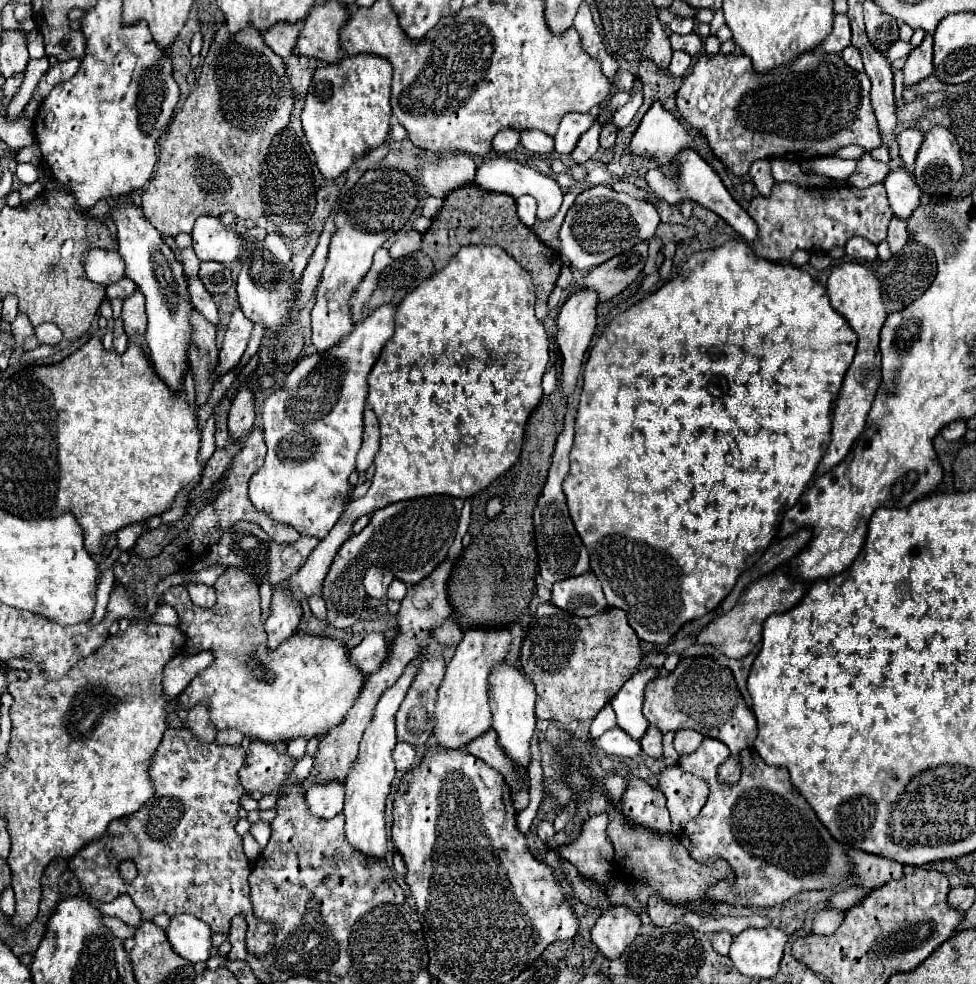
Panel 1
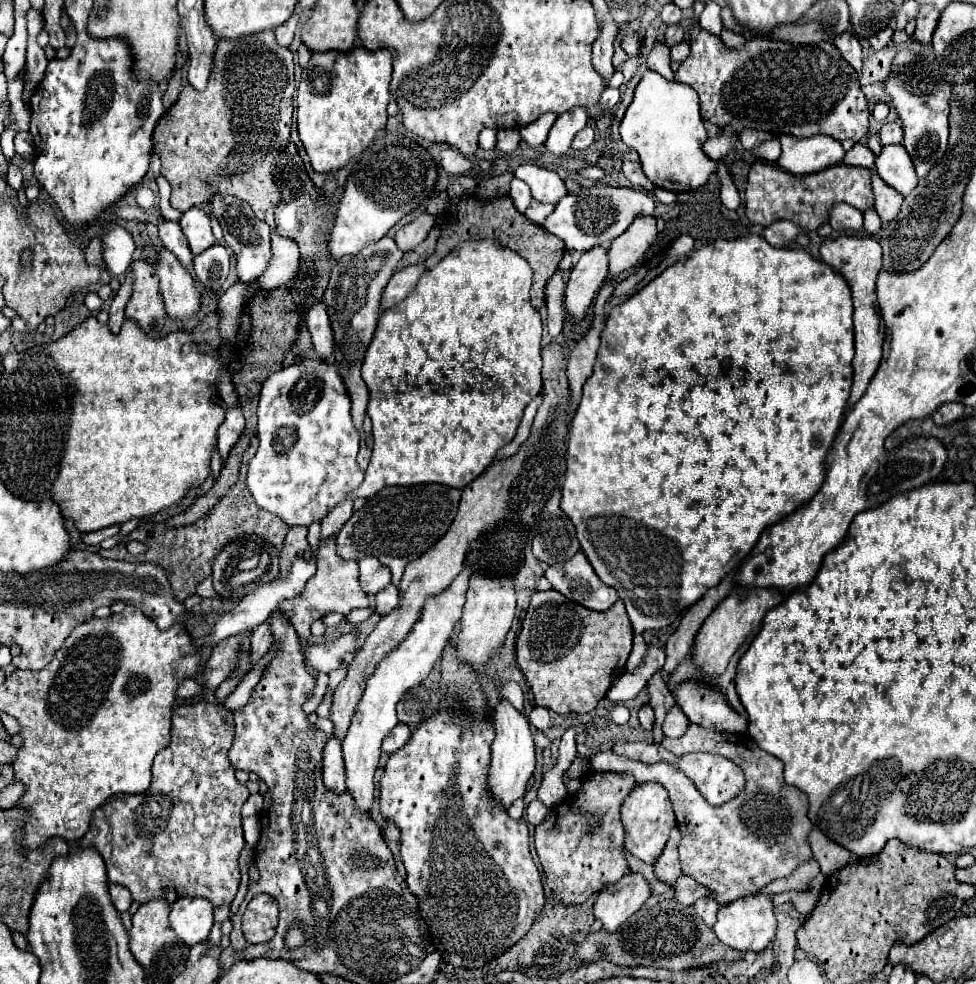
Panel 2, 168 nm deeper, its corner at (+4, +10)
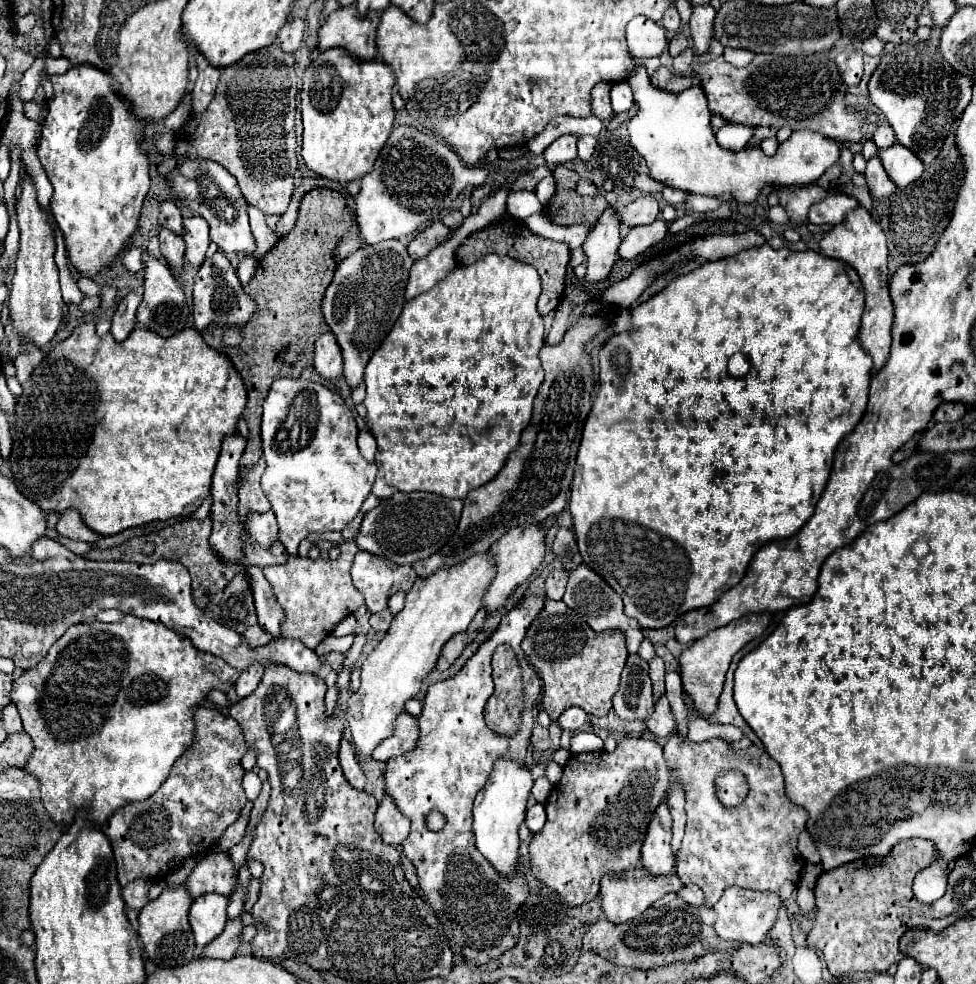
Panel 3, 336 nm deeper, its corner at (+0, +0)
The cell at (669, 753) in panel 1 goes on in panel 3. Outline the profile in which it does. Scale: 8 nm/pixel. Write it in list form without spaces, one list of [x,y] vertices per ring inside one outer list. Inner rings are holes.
[[[653,657],[651,665],[651,681],[653,681],[653,697],[659,699],[665,693],[665,669],[663,669],[663,659]]]

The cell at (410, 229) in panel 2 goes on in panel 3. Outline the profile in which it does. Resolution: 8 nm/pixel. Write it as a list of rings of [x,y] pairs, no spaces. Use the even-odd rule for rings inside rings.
[[[433,223],[429,227],[425,227],[411,243],[409,243],[409,255],[413,259],[421,259],[425,257],[433,247],[437,247],[439,243],[443,243],[445,239],[449,239],[451,229],[445,227],[443,223]]]

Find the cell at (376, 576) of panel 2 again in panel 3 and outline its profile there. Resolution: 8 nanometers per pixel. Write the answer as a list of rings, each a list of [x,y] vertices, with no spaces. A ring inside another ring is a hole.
[[[357,551],[351,567],[353,585],[365,597],[365,607],[371,613],[383,611],[387,601],[397,591],[409,591],[417,579],[411,565],[397,565],[381,555]]]

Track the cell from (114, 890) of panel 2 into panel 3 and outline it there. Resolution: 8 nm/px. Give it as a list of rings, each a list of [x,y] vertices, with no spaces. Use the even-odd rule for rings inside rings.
[[[135,879],[127,887],[123,887],[123,901],[127,909],[143,909],[149,901],[151,879]]]

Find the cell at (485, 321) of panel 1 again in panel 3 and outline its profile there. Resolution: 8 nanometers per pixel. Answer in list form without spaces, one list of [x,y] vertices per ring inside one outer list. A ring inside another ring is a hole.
[[[485,255],[473,265],[467,267],[457,267],[447,279],[437,283],[437,287],[417,295],[411,299],[405,307],[381,347],[371,355],[367,367],[365,367],[365,383],[367,383],[367,397],[365,397],[365,423],[371,431],[371,435],[377,439],[377,455],[375,463],[379,467],[375,483],[373,483],[373,493],[379,499],[391,497],[395,491],[429,491],[437,493],[443,497],[453,497],[453,499],[465,499],[471,489],[477,489],[485,483],[489,483],[505,465],[507,457],[511,451],[517,449],[521,431],[529,425],[531,419],[531,409],[533,409],[533,399],[541,387],[543,379],[543,367],[537,357],[539,349],[543,347],[543,319],[537,313],[537,299],[541,295],[541,277],[533,265],[515,261],[511,257],[501,257],[501,255]]]

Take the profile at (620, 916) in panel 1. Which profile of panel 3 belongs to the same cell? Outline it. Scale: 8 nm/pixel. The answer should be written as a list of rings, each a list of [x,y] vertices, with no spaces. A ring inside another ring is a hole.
[[[635,867],[623,873],[607,873],[601,877],[601,897],[603,897],[603,913],[611,923],[625,923],[633,917],[639,917],[647,907],[651,907],[659,897],[681,889],[681,879],[675,873],[669,875],[651,875],[645,867]]]

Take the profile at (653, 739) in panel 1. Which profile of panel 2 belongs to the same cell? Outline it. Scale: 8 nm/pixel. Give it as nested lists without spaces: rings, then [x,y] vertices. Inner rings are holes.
[[[643,705],[643,707],[639,709],[639,723],[641,723],[641,727],[647,729],[647,731],[653,729],[655,717],[653,717],[653,709],[651,709],[651,705]]]

